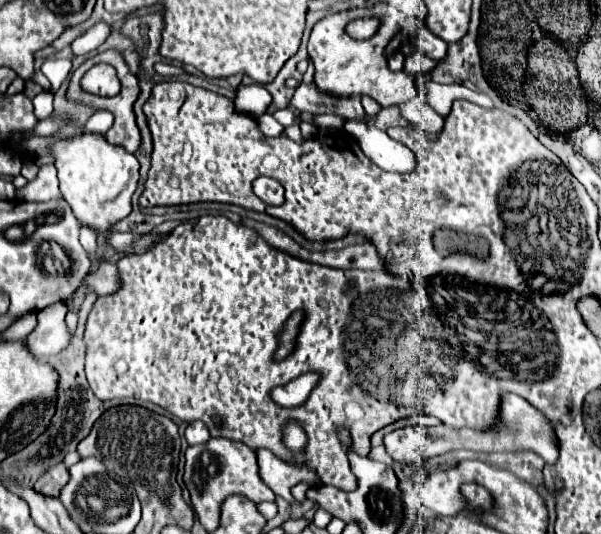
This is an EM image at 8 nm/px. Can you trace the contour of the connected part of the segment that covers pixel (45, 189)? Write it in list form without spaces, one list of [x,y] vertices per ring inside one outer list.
[[[51,162],[41,166],[39,176],[28,182],[25,188],[16,190],[16,199],[27,200],[27,202],[47,202],[47,200],[61,200],[61,192],[57,188],[57,178],[55,178],[55,168]]]

